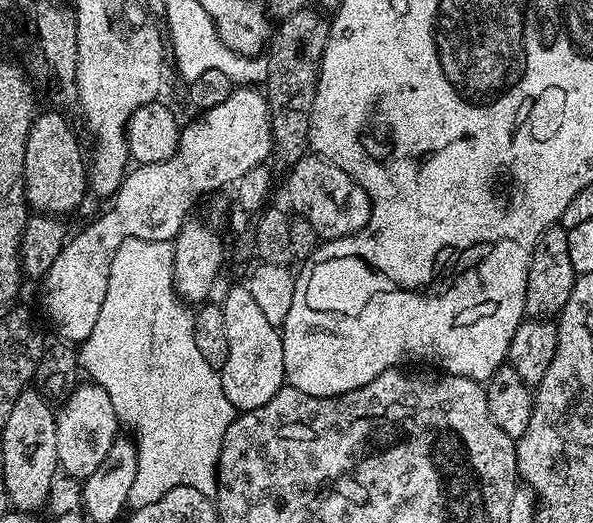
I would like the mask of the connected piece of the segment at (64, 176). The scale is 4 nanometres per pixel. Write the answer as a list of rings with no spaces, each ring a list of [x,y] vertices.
[[[38,112],[31,135],[27,135],[27,175],[25,176],[30,210],[41,215],[73,213],[87,193],[87,157],[81,154],[77,133],[61,113]]]

